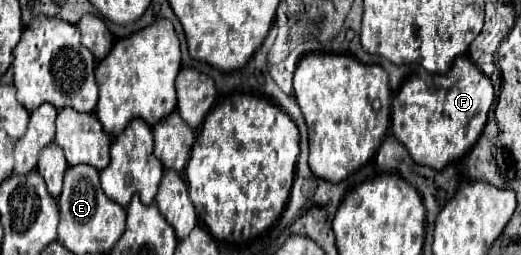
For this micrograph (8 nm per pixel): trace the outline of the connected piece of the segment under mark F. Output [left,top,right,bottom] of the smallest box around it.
[391,56,491,168]

